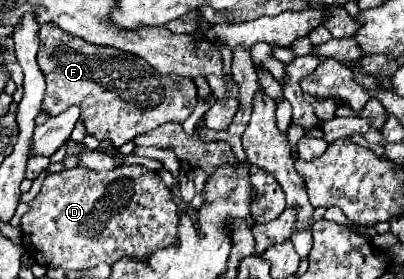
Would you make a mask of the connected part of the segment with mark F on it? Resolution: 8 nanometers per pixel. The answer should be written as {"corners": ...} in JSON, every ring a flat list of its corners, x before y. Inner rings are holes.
{"corners":[[44,23,38,35,38,65,48,85,42,109,58,115,70,105,80,105,79,120,83,121,87,134,94,135,98,141,110,139,114,147,120,147,136,135,148,133,168,121,184,123,196,107,198,99,192,79,174,81,174,77,162,77,132,53,90,45,52,23]]}

